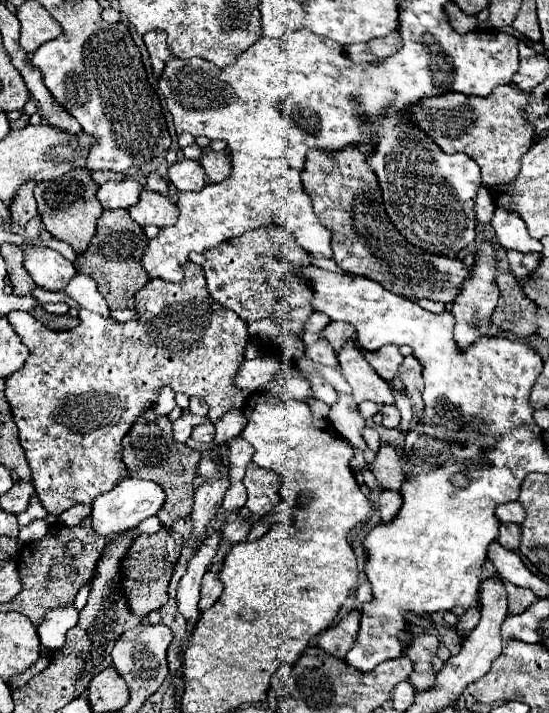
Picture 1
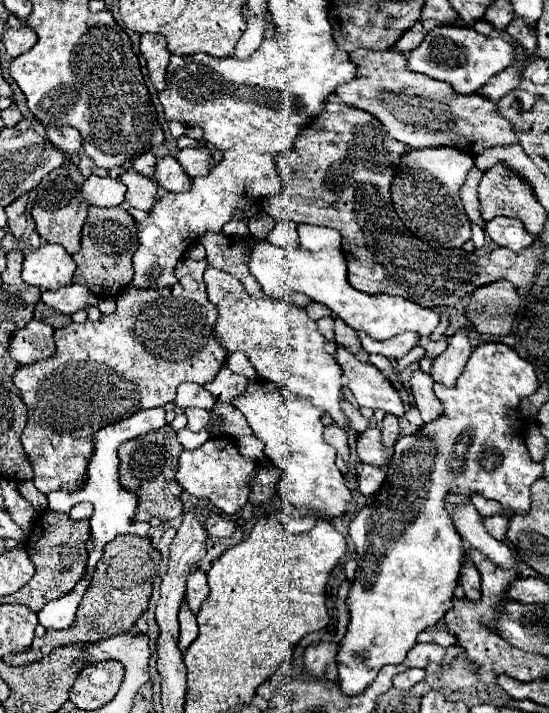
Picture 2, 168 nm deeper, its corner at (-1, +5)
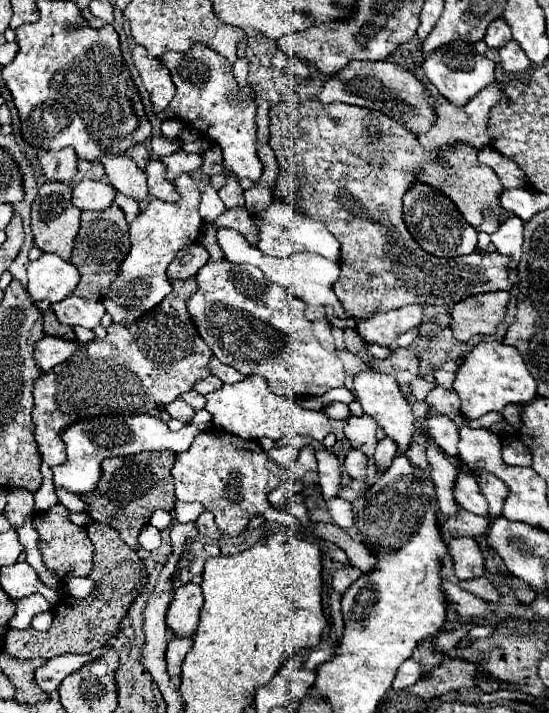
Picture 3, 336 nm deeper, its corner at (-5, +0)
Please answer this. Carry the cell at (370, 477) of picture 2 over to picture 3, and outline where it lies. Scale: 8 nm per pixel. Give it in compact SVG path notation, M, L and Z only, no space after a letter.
M351 449L345 455L345 471L351 479L367 479L367 457L357 449Z

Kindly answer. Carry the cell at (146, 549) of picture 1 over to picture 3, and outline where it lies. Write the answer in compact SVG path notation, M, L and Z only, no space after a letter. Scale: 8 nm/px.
M89 523L87 533L91 543L95 545L93 569L89 573L89 577L95 581L95 591L87 599L61 597L53 609L53 625L45 633L35 629L9 629L3 647L7 655L17 659L51 659L63 653L93 653L105 649L105 645L109 645L109 639L117 635L119 625L127 615L127 609L145 591L145 585L149 583L147 569L137 557L137 551L129 549L113 527L105 527L103 523Z

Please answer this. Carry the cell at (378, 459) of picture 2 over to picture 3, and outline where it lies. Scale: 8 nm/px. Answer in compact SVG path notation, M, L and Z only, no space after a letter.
M351 415L345 425L345 435L351 441L353 449L359 449L367 457L373 457L375 447L377 447L377 423L375 419L363 415L355 417Z

